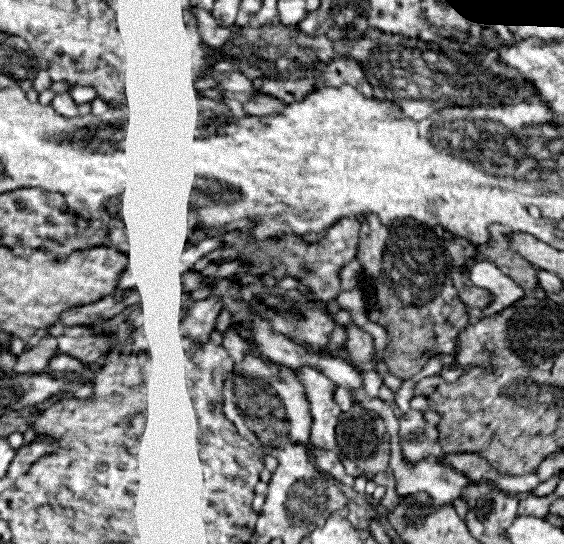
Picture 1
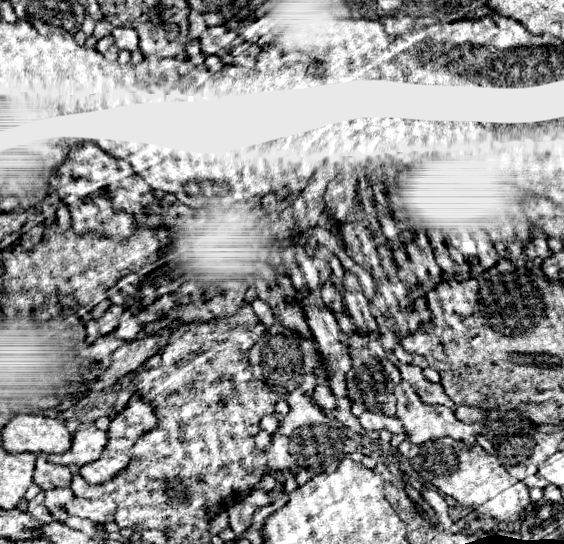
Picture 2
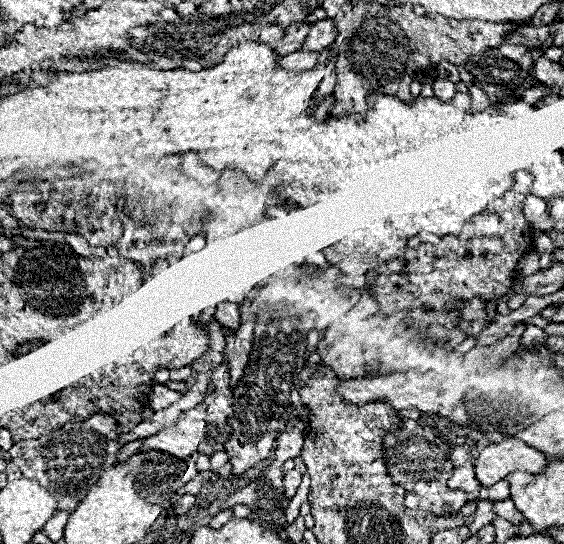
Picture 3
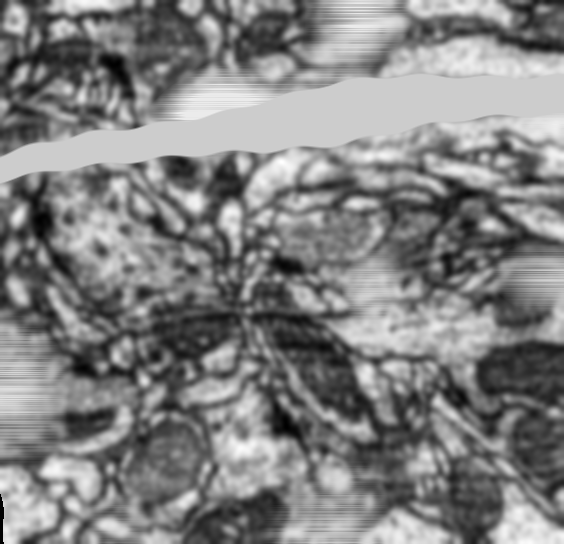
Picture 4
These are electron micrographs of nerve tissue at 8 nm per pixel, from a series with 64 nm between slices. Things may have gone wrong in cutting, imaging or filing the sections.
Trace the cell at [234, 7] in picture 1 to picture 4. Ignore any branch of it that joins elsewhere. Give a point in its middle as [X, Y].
[193, 3]

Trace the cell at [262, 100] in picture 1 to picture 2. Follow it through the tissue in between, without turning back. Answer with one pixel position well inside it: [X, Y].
[243, 55]

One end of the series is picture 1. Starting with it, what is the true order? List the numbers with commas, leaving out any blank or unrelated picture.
1, 2, 3, 4

